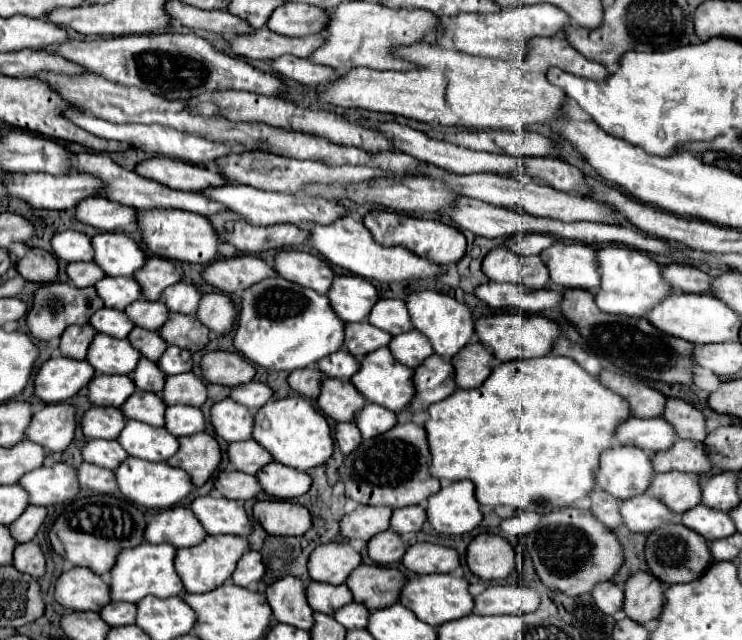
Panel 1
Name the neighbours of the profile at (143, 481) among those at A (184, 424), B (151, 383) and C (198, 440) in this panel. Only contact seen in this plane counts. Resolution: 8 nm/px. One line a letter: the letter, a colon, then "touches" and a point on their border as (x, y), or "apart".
A: apart
B: apart
C: touches (183, 470)

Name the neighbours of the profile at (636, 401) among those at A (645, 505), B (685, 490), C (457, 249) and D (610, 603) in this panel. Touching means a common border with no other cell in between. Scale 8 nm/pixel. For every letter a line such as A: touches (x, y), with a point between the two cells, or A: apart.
A: apart
B: apart
C: apart
D: apart

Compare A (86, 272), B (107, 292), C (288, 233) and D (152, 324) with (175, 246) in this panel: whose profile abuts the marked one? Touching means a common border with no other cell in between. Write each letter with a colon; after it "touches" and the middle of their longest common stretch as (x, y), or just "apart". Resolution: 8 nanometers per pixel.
A: apart
B: apart
C: touches (214, 229)
D: apart

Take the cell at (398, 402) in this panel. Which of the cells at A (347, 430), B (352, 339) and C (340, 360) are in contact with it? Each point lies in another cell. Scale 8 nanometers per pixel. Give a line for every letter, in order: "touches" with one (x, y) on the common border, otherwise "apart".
A: apart
B: touches (372, 350)
C: touches (356, 370)

